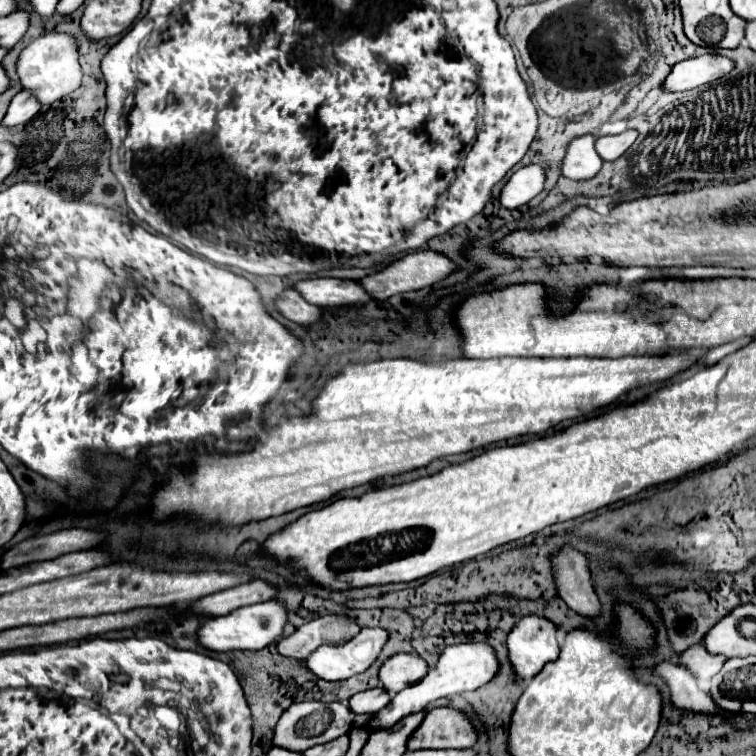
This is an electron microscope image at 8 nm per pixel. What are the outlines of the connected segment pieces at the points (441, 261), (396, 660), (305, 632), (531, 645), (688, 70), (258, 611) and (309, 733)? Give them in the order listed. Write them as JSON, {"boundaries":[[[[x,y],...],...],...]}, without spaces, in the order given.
{"boundaries":[[[[416,251],[416,253],[410,253],[406,255],[404,259],[398,259],[394,261],[392,265],[388,265],[384,271],[380,273],[374,273],[374,275],[368,275],[364,279],[360,279],[362,287],[378,301],[384,301],[396,293],[402,293],[402,291],[418,291],[418,289],[424,289],[428,285],[434,285],[442,279],[446,279],[450,273],[454,273],[458,269],[458,265],[454,261],[450,261],[446,255],[442,253],[436,253],[436,251]]],[[[396,653],[382,665],[380,681],[388,691],[400,693],[402,689],[422,681],[428,671],[428,663],[418,653]]],[[[324,615],[302,625],[294,635],[278,641],[278,651],[286,657],[306,659],[322,645],[344,645],[360,633],[360,625],[348,615]]],[[[526,615],[508,635],[510,661],[518,679],[528,679],[558,657],[558,625],[546,617]]],[[[702,55],[680,61],[674,65],[672,73],[666,77],[666,87],[670,91],[688,91],[700,85],[712,83],[726,77],[734,69],[734,61],[724,55]]],[[[266,601],[250,607],[240,607],[234,609],[228,615],[222,617],[212,617],[204,621],[204,625],[198,631],[200,643],[210,649],[210,651],[234,651],[234,649],[264,649],[270,643],[274,643],[282,633],[288,623],[288,609],[282,601]]],[[[306,701],[306,703],[294,703],[290,709],[284,711],[276,725],[274,733],[274,745],[284,747],[290,751],[306,751],[314,745],[328,743],[340,735],[346,735],[352,729],[352,709],[348,703],[322,703],[322,701]]]]}

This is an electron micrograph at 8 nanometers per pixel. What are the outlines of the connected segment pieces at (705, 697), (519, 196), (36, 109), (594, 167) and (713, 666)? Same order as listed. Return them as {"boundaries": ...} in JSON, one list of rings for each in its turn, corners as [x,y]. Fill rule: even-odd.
{"boundaries":[[[[660,663],[658,673],[670,685],[670,697],[674,705],[682,709],[692,709],[692,711],[718,713],[718,707],[712,703],[712,697],[698,687],[698,681],[690,671],[676,667],[672,663]]],[[[528,165],[518,169],[500,193],[500,203],[506,209],[518,209],[526,205],[530,199],[544,191],[546,173],[540,165]]],[[[20,91],[20,93],[12,99],[10,109],[8,109],[2,125],[8,125],[8,127],[12,127],[12,125],[22,125],[22,123],[30,121],[32,117],[36,117],[36,115],[40,113],[40,109],[42,109],[42,105],[38,105],[38,99],[34,99],[32,93]]],[[[584,135],[570,143],[562,165],[564,177],[572,181],[588,181],[590,177],[598,175],[598,169],[602,169],[604,161],[598,157],[594,141],[596,139],[592,135]]],[[[696,643],[690,649],[686,649],[680,657],[682,665],[686,665],[700,681],[710,681],[710,677],[714,677],[714,673],[718,673],[718,669],[722,669],[724,661],[728,661],[728,657],[718,657],[712,653],[706,653],[706,645]]]]}

